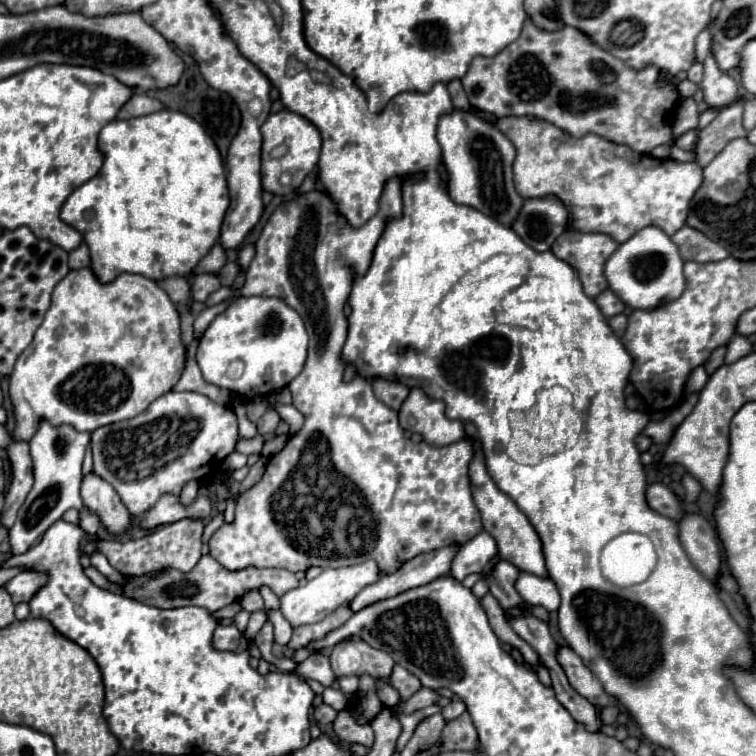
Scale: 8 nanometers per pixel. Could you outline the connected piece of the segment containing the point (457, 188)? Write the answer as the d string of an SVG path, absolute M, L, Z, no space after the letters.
M454 109L454 113L444 115L438 123L438 143L448 171L450 197L460 205L474 207L494 221L512 227L520 217L524 199L514 189L512 161L516 153L510 139L484 119L474 117L468 111Z

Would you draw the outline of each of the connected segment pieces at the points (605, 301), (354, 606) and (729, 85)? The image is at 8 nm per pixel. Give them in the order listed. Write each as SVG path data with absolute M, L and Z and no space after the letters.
M604 289L594 301L596 301L596 305L600 307L600 311L602 311L602 315L606 319L610 319L610 317L614 317L614 315L624 311L624 303L610 289Z
M444 547L432 553L414 557L412 561L404 563L396 573L380 577L374 585L368 585L366 589L362 589L350 601L352 613L356 613L358 609L364 609L366 605L374 605L378 601L396 597L398 593L422 587L438 577L444 577L450 571L450 565L456 553L458 553L458 547Z
M712 51L704 61L704 81L700 83L700 89L704 91L704 101L710 109L722 109L730 105L738 95L736 81L728 73L718 69Z

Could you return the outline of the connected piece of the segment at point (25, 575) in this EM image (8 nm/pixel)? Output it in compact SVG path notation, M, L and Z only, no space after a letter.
M22 571L14 579L10 579L4 589L10 593L14 605L18 603L30 603L30 597L42 589L42 585L48 583L48 573L44 571Z

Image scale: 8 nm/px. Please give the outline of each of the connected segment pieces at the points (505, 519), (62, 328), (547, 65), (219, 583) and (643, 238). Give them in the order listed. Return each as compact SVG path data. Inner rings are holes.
M476 443L476 455L470 463L470 481L472 481L472 497L474 503L482 515L482 523L484 523L484 531L488 531L496 543L498 543L498 555L504 561L510 561L512 565L516 565L520 571L528 571L540 577L546 577L546 567L544 567L544 555L542 555L542 545L540 545L540 537L534 531L534 527L530 525L530 521L526 519L524 513L520 513L520 509L514 505L514 501L510 497L506 497L506 493L502 493L492 477L486 471L484 465L484 455L480 451L480 445Z
M84 267L84 269L74 269L70 271L56 287L52 293L52 305L46 311L46 317L42 321L42 325L38 327L38 331L34 333L32 343L22 351L22 355L18 357L14 371L10 375L10 397L14 403L14 413L16 413L16 425L14 425L14 437L22 439L22 441L30 441L30 437L34 435L38 421L40 419L48 419L52 425L62 425L68 423L72 427L76 427L78 431L96 431L102 425L110 425L116 421L124 421L124 419L132 419L138 413L142 413L150 403L154 403L158 397L162 397L164 393L168 393L180 379L182 369L184 369L184 361L186 361L186 347L182 343L182 329L180 329L180 313L176 303L168 297L168 293L152 279L144 277L144 275L132 275L132 273L122 273L116 281L102 285L92 269Z
M526 19L522 35L514 43L494 57L476 57L462 77L470 105L496 117L534 115L566 129L574 137L594 133L644 155L668 143L690 151L696 131L692 129L674 137L672 113L662 115L660 107L674 107L680 97L692 97L698 85L684 79L674 87L674 77L666 79L664 85L660 81L662 71L658 67L630 69L624 61L618 61L618 57L590 41L580 29L568 25L548 33L536 29L530 19Z
M202 555L196 567L188 573L178 569L162 569L154 573L144 573L142 577L124 575L122 595L136 599L146 605L154 605L158 609L180 609L180 607L204 607L208 611L220 611L222 607L240 601L248 591L260 591L260 587L270 587L278 597L298 587L298 579L294 573L286 569L244 569L244 571L226 571L212 555Z
M644 227L638 233L634 233L626 243L618 245L618 249L610 255L610 261L606 261L604 265L604 273L608 279L608 287L618 293L618 297L630 305L632 309L658 309L674 299L678 299L686 287L684 281L684 273L682 273L684 261L680 257L678 245L674 245L674 241L658 227Z

